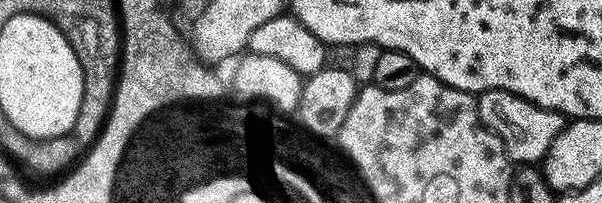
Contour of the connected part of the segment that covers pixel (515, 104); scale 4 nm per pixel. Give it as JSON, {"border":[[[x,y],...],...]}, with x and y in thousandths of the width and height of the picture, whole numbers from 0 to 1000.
{"border":[[[841,443],[799,453],[791,473],[791,517],[794,581],[831,685],[846,788],[864,818],[895,813],[940,606],[940,576],[934,557],[894,522]]]}

